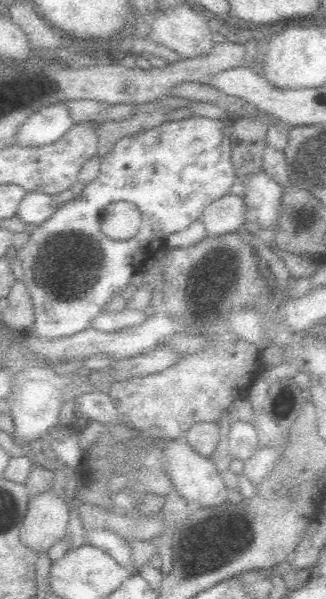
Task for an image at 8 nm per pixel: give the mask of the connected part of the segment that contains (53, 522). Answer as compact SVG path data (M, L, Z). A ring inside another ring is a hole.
M51 491L45 495L41 493L29 501L23 527L19 529L21 543L35 551L45 551L65 537L67 521L69 521L67 503Z

